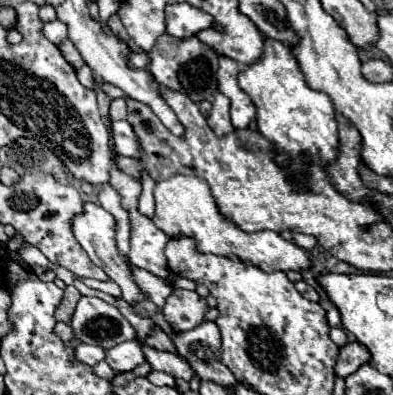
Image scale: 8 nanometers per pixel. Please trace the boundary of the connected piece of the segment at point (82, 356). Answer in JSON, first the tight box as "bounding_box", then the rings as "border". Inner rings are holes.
{"bounding_box":[75,344,105,366],"border":[[[79,344],[75,348],[75,358],[83,364],[89,364],[89,366],[95,366],[97,362],[105,360],[105,350],[99,348],[99,346],[91,346],[91,344]]]}

